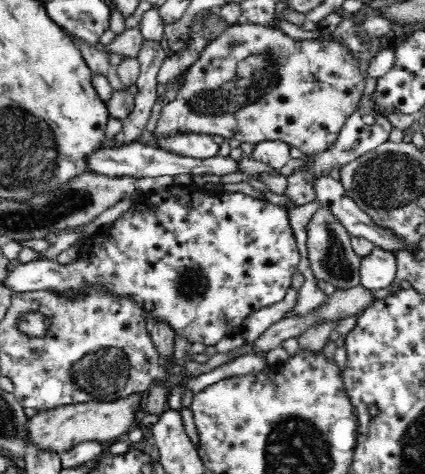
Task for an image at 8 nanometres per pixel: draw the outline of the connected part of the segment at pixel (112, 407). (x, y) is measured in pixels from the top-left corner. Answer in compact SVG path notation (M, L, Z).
M133 393L114 401L85 401L61 405L51 410L39 411L29 418L29 439L39 450L51 450L63 454L75 444L87 441L107 442L117 440L135 426L135 410L141 404L143 394Z

